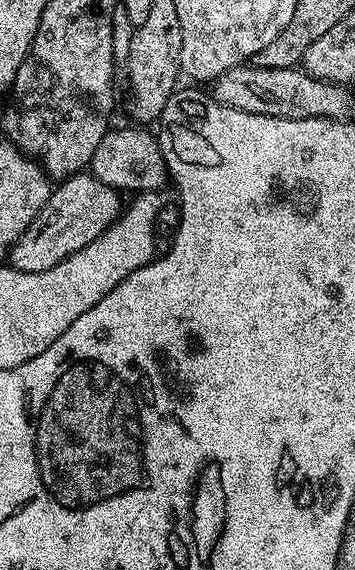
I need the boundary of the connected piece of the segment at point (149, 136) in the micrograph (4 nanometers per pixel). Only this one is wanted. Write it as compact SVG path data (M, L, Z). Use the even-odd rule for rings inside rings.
M117 126L108 129L106 136L94 151L89 165L90 173L116 190L133 190L132 192L136 193L162 191L162 187L168 185L169 177L164 156L160 152L158 137L152 131L130 127Z

